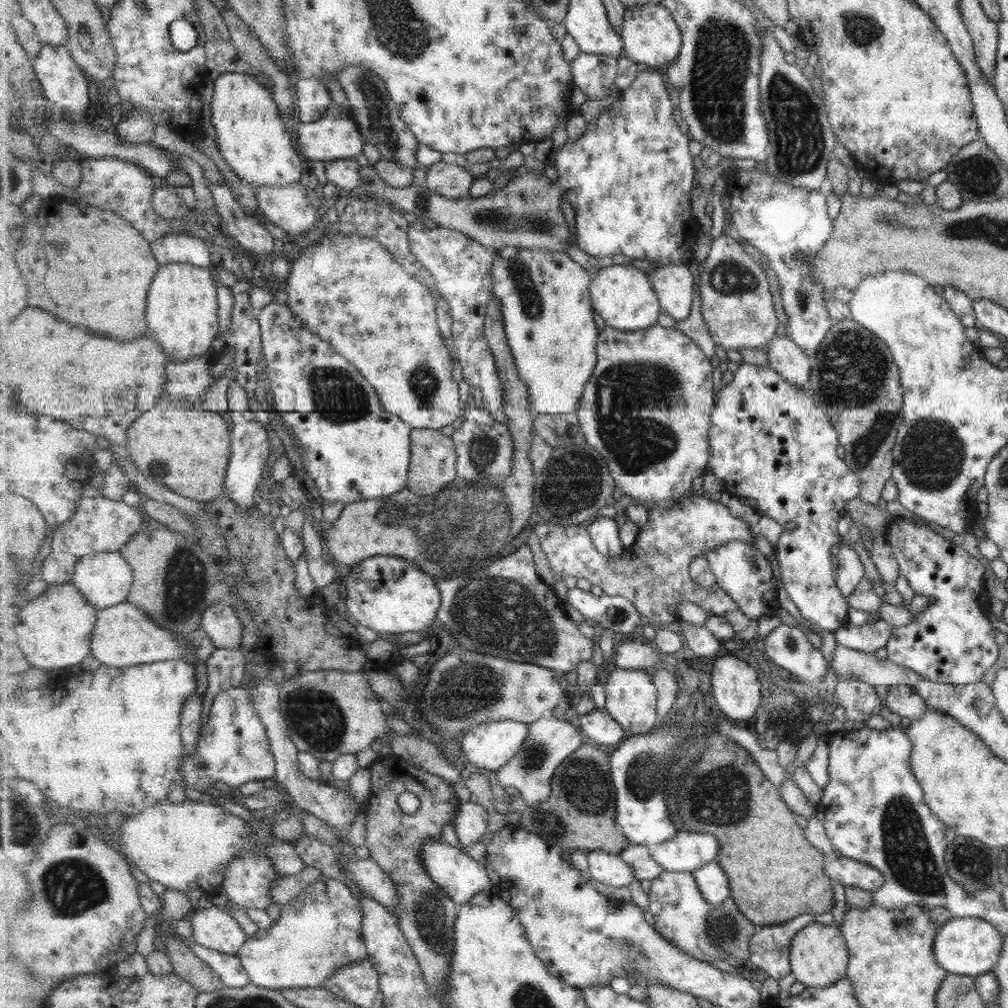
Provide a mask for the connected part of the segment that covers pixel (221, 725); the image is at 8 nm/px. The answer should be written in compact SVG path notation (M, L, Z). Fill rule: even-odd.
M239 687L220 692L214 698L210 713L208 714L208 721L206 722L206 725L202 728L202 732L200 733L199 743L197 743L197 753L192 756L192 759L190 759L190 757L186 757L186 775L188 775L186 781L188 782L188 788L197 790L202 794L205 794L210 788L215 788L214 786L215 784L217 784L217 782L224 782L231 788L234 793L236 793L237 790L243 785L246 785L247 782L267 780L269 778L276 777L276 774L277 763L271 750L271 742L269 742L269 738L267 738L267 731L265 731L265 726L263 726L262 718L257 714L257 711L255 710L254 695L252 694L251 690Z

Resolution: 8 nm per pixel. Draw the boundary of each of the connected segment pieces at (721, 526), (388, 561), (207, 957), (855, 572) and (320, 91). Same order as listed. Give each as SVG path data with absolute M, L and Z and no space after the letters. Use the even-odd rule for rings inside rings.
M689 494L671 505L654 504L647 508L648 521L640 528L639 540L626 547L619 558L599 552L591 540L588 528L579 525L550 527L549 533L540 540L542 552L551 569L564 577L573 575L585 578L611 596L629 598L646 621L673 627L679 620L680 604L687 600L702 606L710 615L727 618L736 630L740 642L749 645L759 637L759 624L749 618L742 607L722 587L704 587L690 575L690 564L695 557L705 555L715 547L731 541L743 541L753 545L751 526L741 518L731 516L729 508L719 501Z
M377 555L351 568L345 581L346 608L359 622L375 632L405 634L426 630L441 608L441 591L435 579L406 558Z
M191 939L188 945L221 977L225 985L233 988L245 988L251 984L249 973L243 966L242 960L234 954L227 954L202 944L197 944Z
M847 539L842 540L839 545L836 555L836 561L838 562L838 576L837 583L838 589L843 595L851 594L854 592L854 586L863 577L862 562L856 555L854 549L850 547Z
M296 79L294 83L301 123L318 121L333 107L329 90L319 79Z

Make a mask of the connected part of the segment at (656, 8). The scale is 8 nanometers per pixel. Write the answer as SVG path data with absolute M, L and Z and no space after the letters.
M659 1L626 7L625 22L620 34L624 42L624 56L651 68L654 66L660 67L661 64L671 64L679 57L683 48L683 35L678 22L674 19L670 10L661 5Z

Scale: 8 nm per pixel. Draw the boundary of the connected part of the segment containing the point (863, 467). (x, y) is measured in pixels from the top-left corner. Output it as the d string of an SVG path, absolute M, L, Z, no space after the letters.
M849 318L830 327L817 352L810 358L808 388L814 398L819 398L819 408L827 410L826 417L831 418L833 426L839 427L843 458L859 478L857 497L875 506L885 481L890 478L892 446L902 424L897 367L883 341Z

